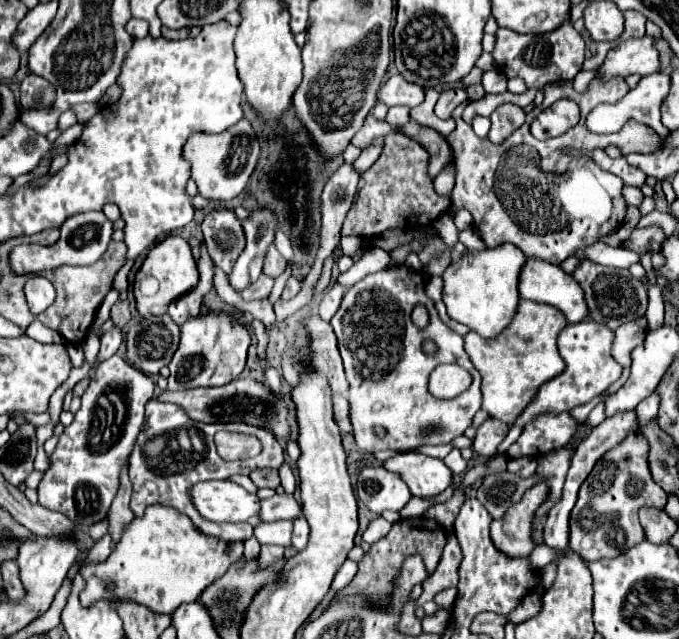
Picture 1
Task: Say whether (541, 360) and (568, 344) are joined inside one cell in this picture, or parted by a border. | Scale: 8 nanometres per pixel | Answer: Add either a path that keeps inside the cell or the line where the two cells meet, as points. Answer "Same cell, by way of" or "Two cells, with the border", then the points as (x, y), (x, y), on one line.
Two cells, with the border (532, 399), (535, 397), (536, 391), (539, 391), (539, 388), (545, 382), (551, 381), (565, 370), (566, 364), (558, 349), (558, 337), (568, 323)

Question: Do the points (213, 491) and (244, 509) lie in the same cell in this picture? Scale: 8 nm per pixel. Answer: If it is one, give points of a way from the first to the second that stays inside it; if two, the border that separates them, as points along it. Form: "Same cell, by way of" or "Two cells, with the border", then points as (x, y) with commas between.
Same cell, by way of (239, 502)

